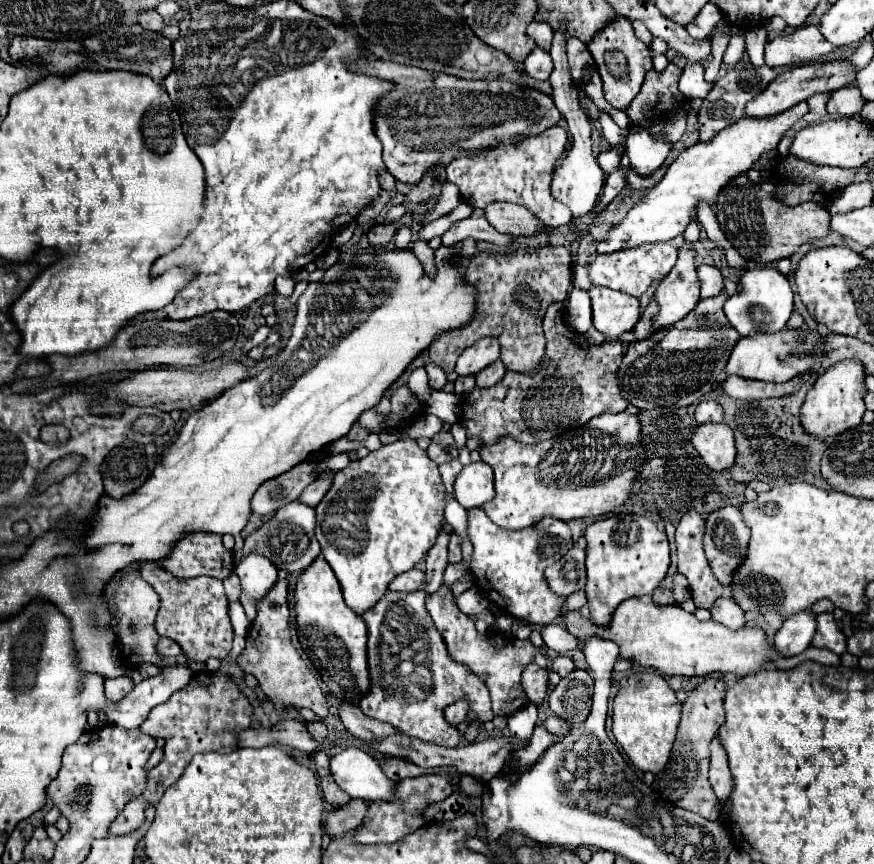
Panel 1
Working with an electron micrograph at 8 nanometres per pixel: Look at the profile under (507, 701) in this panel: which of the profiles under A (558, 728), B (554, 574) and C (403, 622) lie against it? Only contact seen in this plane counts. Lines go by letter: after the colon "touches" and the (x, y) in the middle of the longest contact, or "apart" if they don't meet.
A: apart
B: apart
C: touches (445, 642)

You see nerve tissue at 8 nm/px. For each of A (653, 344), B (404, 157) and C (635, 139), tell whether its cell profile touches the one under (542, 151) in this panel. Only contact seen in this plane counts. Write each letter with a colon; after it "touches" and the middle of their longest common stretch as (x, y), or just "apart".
A: apart
B: touches (499, 144)
C: apart

